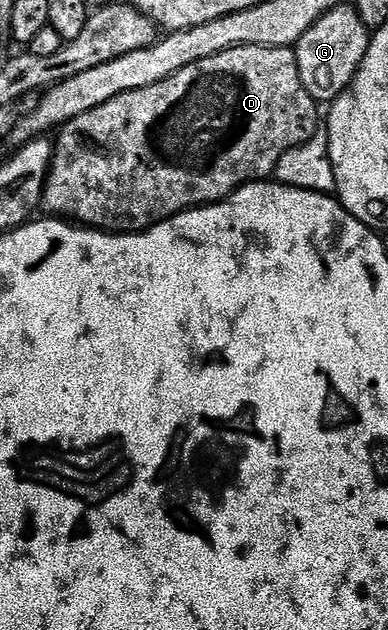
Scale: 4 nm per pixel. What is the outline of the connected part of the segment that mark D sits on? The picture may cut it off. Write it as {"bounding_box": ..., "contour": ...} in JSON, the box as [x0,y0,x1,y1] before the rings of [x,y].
{"bounding_box":[40,45,318,233],"contour":[[[239,45],[221,53],[215,53],[210,55],[210,59],[198,59],[198,63],[190,63],[182,67],[182,71],[170,75],[164,81],[154,83],[154,87],[142,87],[142,91],[126,91],[110,99],[110,103],[102,103],[102,107],[94,107],[86,111],[86,115],[78,115],[73,121],[66,122],[54,137],[52,165],[46,171],[44,192],[40,194],[40,205],[48,212],[45,214],[55,215],[60,219],[71,219],[85,227],[102,229],[110,233],[138,233],[153,224],[154,219],[167,219],[184,212],[185,209],[214,205],[230,196],[235,189],[248,184],[249,181],[271,178],[276,172],[278,159],[282,159],[286,151],[298,147],[318,132],[316,109],[318,109],[317,101],[308,94],[300,78],[295,48],[275,49]]]}

